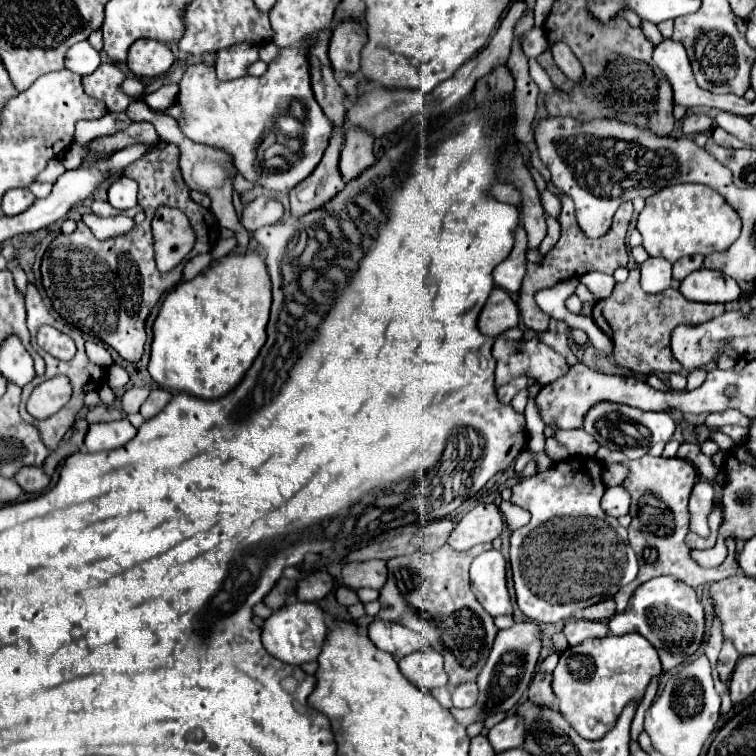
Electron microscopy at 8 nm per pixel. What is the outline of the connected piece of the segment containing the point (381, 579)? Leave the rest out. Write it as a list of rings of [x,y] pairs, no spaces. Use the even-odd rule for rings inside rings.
[[[370,559],[370,561],[352,561],[342,567],[342,581],[350,589],[372,587],[380,589],[386,583],[386,561]]]

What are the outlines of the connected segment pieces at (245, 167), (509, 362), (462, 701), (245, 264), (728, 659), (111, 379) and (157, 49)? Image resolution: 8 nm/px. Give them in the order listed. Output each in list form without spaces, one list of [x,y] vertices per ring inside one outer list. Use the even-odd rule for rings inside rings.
[[[304,41],[296,47],[284,47],[278,51],[278,57],[268,63],[264,75],[244,75],[232,81],[218,81],[214,69],[206,67],[204,63],[188,65],[180,81],[178,99],[166,112],[176,119],[182,133],[194,143],[228,151],[238,173],[246,175],[250,183],[270,191],[290,191],[294,185],[306,179],[320,163],[332,133],[330,121],[312,97],[308,49],[310,41]],[[272,127],[278,127],[286,135],[286,139],[296,139],[298,143],[302,139],[302,159],[296,161],[296,177],[292,175],[292,181],[286,181],[282,173],[264,175],[256,171],[256,147],[262,141],[262,133]]]
[[[496,337],[496,343],[494,343],[494,349],[492,349],[492,355],[496,357],[498,365],[496,365],[496,387],[508,383],[510,379],[518,377],[518,375],[532,375],[540,385],[548,385],[556,379],[560,379],[562,375],[568,373],[568,363],[562,355],[558,355],[554,349],[550,349],[548,345],[544,345],[540,339],[530,339],[530,341],[512,341],[506,337]]]
[[[474,681],[460,683],[452,689],[452,703],[454,703],[454,707],[468,709],[468,707],[472,707],[472,703],[476,703],[476,695],[478,695],[478,687]]]
[[[232,253],[218,261],[212,261],[208,269],[210,271],[200,273],[192,281],[180,283],[162,301],[152,327],[154,339],[148,371],[152,379],[168,391],[184,391],[202,399],[218,399],[240,383],[240,379],[260,353],[262,345],[266,343],[272,285],[266,261],[260,253]]]
[[[726,643],[726,645],[722,647],[720,657],[718,657],[718,663],[716,663],[716,671],[718,671],[718,675],[720,675],[722,685],[728,685],[728,679],[730,679],[730,675],[732,675],[732,671],[734,671],[738,659],[740,659],[740,655],[738,655],[738,651],[732,647],[732,643]]]
[[[110,365],[108,367],[108,379],[106,383],[112,387],[112,389],[118,389],[118,387],[124,387],[128,383],[128,373],[120,367],[120,365]]]
[[[138,39],[128,49],[128,69],[142,79],[154,79],[164,75],[174,63],[174,55],[168,45],[160,41]]]

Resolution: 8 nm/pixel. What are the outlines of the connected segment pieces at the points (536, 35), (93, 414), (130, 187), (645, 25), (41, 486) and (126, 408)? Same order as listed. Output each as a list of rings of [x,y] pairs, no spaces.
[[[534,29],[534,31],[526,33],[524,41],[522,41],[522,49],[524,49],[524,54],[528,59],[537,58],[544,49],[548,49],[546,33],[540,31],[540,29]]]
[[[98,405],[98,407],[90,409],[86,415],[86,421],[90,425],[92,423],[108,423],[108,421],[116,421],[116,419],[122,419],[122,413],[114,407],[106,407],[106,405]]]
[[[118,177],[112,181],[108,189],[108,201],[116,209],[130,209],[136,205],[136,193],[138,193],[136,181],[128,177]]]
[[[642,21],[642,31],[646,35],[646,39],[652,43],[652,45],[658,45],[664,37],[662,33],[658,31],[658,27],[654,23],[648,23],[648,21]]]
[[[22,467],[14,475],[14,479],[26,493],[42,493],[48,487],[48,483],[50,483],[50,479],[38,467]]]
[[[132,387],[132,389],[128,389],[128,391],[122,395],[122,411],[124,411],[126,415],[138,413],[138,409],[140,409],[140,405],[146,401],[148,393],[150,393],[150,391],[148,391],[146,387]]]

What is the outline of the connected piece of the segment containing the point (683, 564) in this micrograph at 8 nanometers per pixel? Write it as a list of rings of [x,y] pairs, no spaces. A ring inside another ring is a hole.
[[[644,455],[638,461],[630,461],[626,463],[626,467],[630,469],[626,481],[622,483],[630,495],[632,495],[632,505],[630,505],[630,517],[632,523],[628,527],[628,541],[638,557],[640,563],[640,573],[638,577],[622,587],[616,595],[616,613],[622,613],[628,605],[628,599],[632,597],[634,589],[642,583],[646,583],[652,577],[658,575],[672,575],[680,581],[684,581],[690,587],[700,587],[706,583],[716,583],[724,577],[736,575],[740,573],[738,561],[736,561],[736,545],[734,539],[726,539],[728,551],[730,555],[726,557],[726,561],[716,567],[716,569],[702,569],[698,563],[694,563],[690,559],[690,547],[684,543],[684,537],[688,533],[688,525],[690,525],[690,513],[688,513],[688,497],[690,491],[696,483],[696,469],[688,459],[680,459],[680,457],[672,457],[672,459],[664,459],[664,457],[652,457],[652,455]]]

